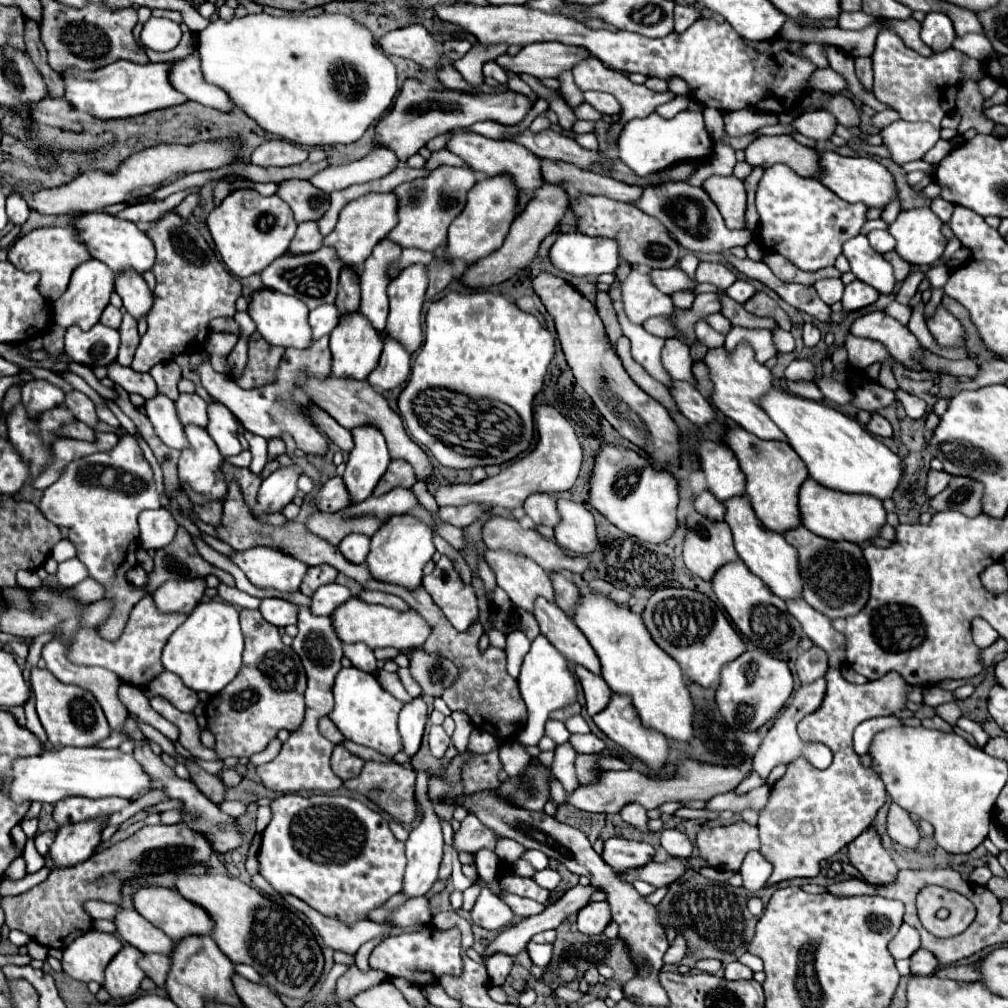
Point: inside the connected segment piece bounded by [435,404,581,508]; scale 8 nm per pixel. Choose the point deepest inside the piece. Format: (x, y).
(553, 465)

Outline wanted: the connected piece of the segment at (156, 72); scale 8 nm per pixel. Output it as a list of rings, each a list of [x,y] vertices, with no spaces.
[[[117,60],[109,66],[103,66],[99,70],[73,70],[67,68],[61,72],[63,84],[65,84],[65,94],[63,100],[67,100],[75,110],[89,112],[91,116],[99,120],[111,120],[111,118],[129,118],[129,116],[139,116],[151,110],[161,110],[169,106],[177,106],[185,102],[187,98],[177,92],[169,80],[169,62],[159,62],[159,64],[135,64],[129,60]]]

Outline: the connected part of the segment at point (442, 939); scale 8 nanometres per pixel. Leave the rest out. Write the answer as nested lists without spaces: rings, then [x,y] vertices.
[[[423,924],[415,932],[401,932],[397,936],[387,936],[381,940],[369,956],[371,968],[385,972],[389,978],[405,978],[421,988],[437,984],[443,974],[459,976],[463,972],[461,958],[461,934],[459,928],[439,930],[437,926]]]

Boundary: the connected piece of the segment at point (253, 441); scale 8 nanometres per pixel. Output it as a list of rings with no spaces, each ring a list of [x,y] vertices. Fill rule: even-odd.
[[[243,430],[243,436],[245,436],[245,440],[249,444],[249,450],[253,454],[253,464],[251,464],[249,470],[253,474],[261,474],[261,470],[263,470],[263,466],[267,462],[267,440],[257,436],[257,434],[251,434],[247,430]]]

